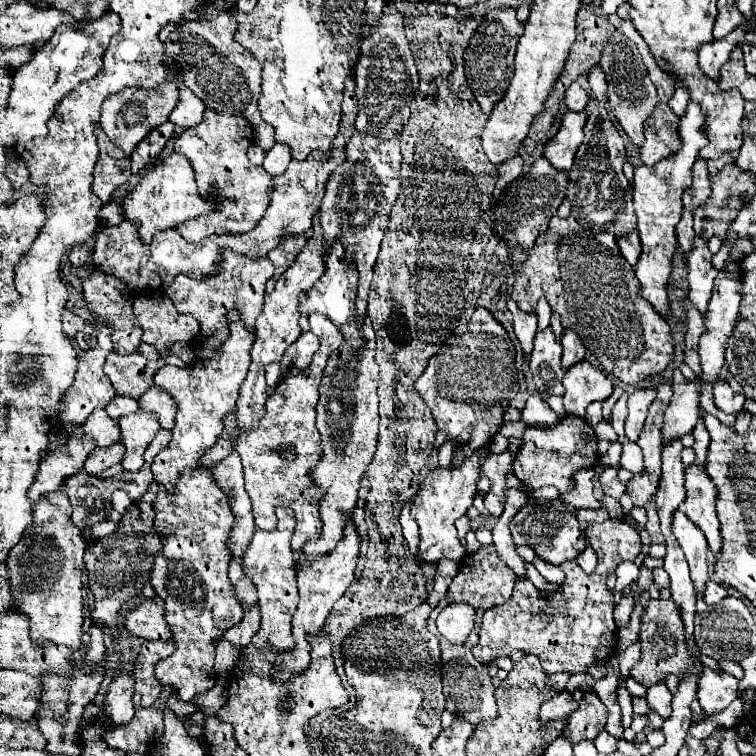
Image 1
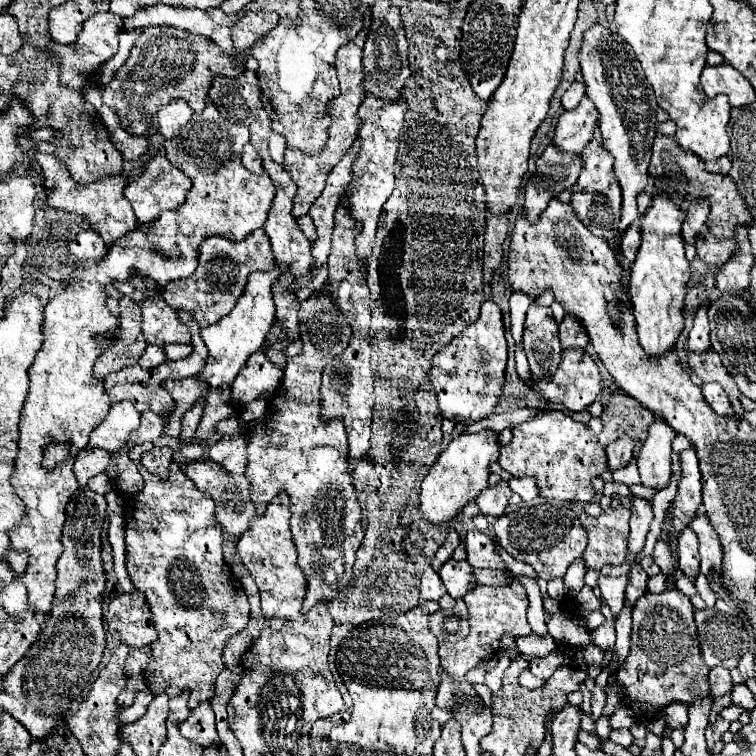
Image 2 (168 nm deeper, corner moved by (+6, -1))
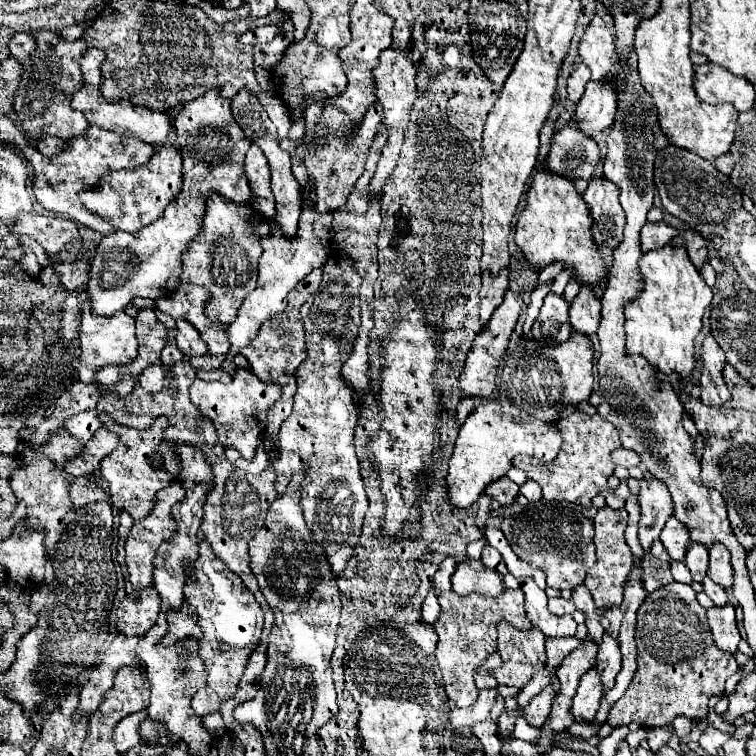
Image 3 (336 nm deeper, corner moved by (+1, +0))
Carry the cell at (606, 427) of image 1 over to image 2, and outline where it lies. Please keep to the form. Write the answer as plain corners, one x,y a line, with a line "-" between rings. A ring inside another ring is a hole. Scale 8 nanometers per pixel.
622,435
622,437
616,439
614,443
610,443
610,445
606,447
608,467
610,467
610,469
620,469
620,467
624,467
624,465
632,459
632,449
634,449
634,441
628,439
628,435

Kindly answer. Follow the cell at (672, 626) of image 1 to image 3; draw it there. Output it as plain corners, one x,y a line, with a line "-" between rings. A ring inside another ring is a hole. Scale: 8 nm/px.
667,584
647,594
637,612
637,672
625,696
619,698
611,708
607,722
613,728
629,722
637,722
643,728
659,728
671,724
677,716
685,716
689,720
703,720
709,712
709,698
719,696
725,690
725,680
733,672
737,672
735,656
715,646
707,624
705,608
697,602
695,590
689,584

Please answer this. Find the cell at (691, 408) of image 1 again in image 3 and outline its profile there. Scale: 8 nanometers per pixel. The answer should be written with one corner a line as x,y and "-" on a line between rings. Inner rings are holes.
645,474
645,478
641,480
639,512
639,542
643,550
649,552
651,544
659,538
665,522
673,514
673,502
667,486
651,474

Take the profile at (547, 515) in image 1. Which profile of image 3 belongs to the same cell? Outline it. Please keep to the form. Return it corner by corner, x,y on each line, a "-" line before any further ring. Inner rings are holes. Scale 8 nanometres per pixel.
537,502
529,504
519,514
505,516
501,530
513,552
521,560
539,566
547,574
547,586
555,590
571,590
573,586
583,584
589,566
595,562
593,520
583,516
583,512
575,512
571,518
565,510
561,510
561,506
553,502

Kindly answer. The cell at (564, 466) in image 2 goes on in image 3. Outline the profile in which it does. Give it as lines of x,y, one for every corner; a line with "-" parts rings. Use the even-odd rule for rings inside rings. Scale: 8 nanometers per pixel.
581,410
563,416
559,420
559,430
563,434
563,448
551,464
543,464
543,461
527,455
519,455
513,459
512,465
527,472
527,476
541,486
545,500
565,500
589,508
593,498
609,488
607,480
613,476
615,470
615,464
611,462
611,452
621,446
619,434
615,426
605,422
605,418
601,418
599,414
587,416

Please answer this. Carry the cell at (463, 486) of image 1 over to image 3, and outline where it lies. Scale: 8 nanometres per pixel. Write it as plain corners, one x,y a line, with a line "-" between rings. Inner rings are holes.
573,332
573,334
569,336
569,340
565,340
565,342
561,342
561,344
555,344
555,346
543,346
541,342
533,340
531,334
527,334
527,338
525,338
525,334
521,334
519,340
515,342
515,350
513,350
511,344
509,344
507,354
505,354
505,358
503,358
503,362
501,362
501,366
499,366
495,398
489,400
489,402
481,402
481,404
467,416
467,420
463,422
463,426
459,428
459,436
457,436
457,442
455,442
453,456
451,456
451,460
449,460
449,474
447,474
447,486
449,486
449,500
451,500
451,504
453,504
455,508
469,508
469,506
483,494
483,490
485,490
485,486
487,486
489,482
493,482
493,480
497,480
497,478
501,478
501,476
507,474
507,470
511,468
511,460
513,460
515,456
519,456
519,454
527,454
527,456
539,458
539,460
543,460
543,462
553,462
553,456
557,456
559,450
561,450
561,440
549,440
549,426
555,426
557,418
561,418
561,412
563,412
567,406
577,406
579,402
589,400
589,396
591,396
591,392
593,392
593,374
591,374
591,370
593,370
593,342
591,342
589,338
585,338
585,334

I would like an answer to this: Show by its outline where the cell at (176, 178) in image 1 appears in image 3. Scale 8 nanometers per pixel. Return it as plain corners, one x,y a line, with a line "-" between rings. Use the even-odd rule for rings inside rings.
163,144
149,162
137,166
137,170
117,170
113,174
105,174
101,178
101,186
97,190
85,190
81,194
81,204
93,214
101,214
107,222
113,222
115,230
135,232
149,222
155,222
165,206
175,200
181,190
181,154
173,144

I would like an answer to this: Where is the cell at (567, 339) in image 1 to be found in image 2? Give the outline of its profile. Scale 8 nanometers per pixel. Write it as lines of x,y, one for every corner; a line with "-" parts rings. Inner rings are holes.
566,315
564,321
560,323
560,343
562,343
562,349
568,349
568,347
586,349
588,347
586,331
574,315

